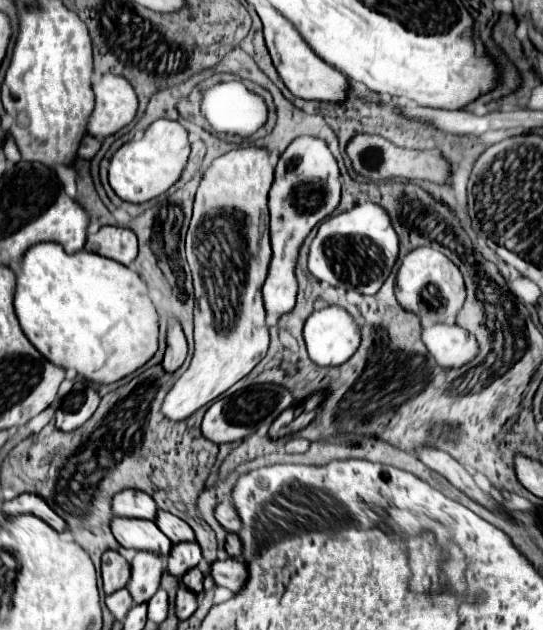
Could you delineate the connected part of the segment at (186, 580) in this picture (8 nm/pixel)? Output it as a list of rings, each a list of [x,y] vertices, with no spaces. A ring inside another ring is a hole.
[[[191,568],[185,576],[183,576],[183,584],[193,590],[193,592],[201,592],[203,590],[203,572],[199,568]]]

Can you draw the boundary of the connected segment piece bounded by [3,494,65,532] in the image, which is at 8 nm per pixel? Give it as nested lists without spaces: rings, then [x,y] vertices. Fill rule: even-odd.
[[[21,494],[9,502],[3,502],[3,516],[5,518],[13,518],[13,516],[21,516],[21,514],[33,514],[33,516],[41,518],[43,522],[47,522],[57,532],[65,530],[65,522],[39,496]]]

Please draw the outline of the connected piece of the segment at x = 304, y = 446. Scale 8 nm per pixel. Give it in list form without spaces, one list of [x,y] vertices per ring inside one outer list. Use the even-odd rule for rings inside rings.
[[[289,438],[287,440],[287,444],[285,444],[285,450],[289,452],[289,454],[303,454],[303,452],[307,452],[309,450],[309,440],[305,440],[305,438]]]

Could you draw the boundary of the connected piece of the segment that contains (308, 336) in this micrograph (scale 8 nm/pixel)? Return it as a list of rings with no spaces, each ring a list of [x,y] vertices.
[[[325,306],[321,310],[315,310],[305,322],[303,336],[305,336],[309,358],[319,366],[341,366],[357,352],[361,344],[359,324],[341,306]]]

